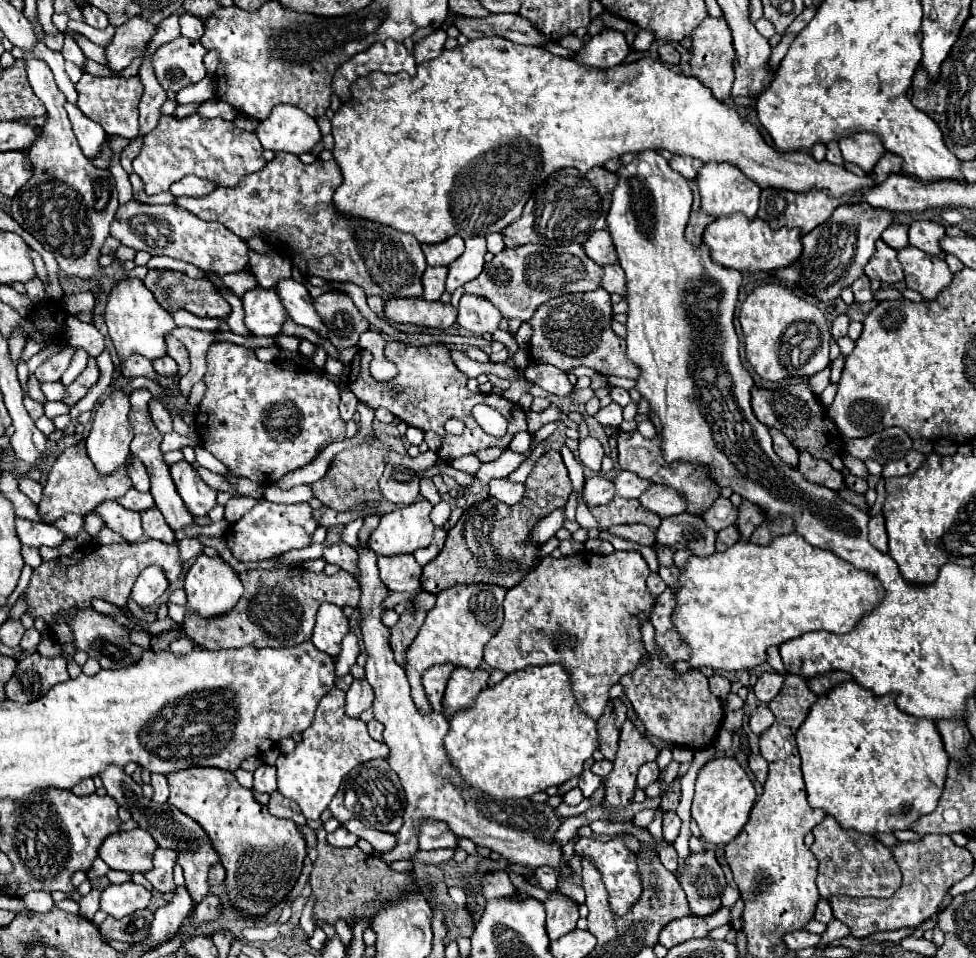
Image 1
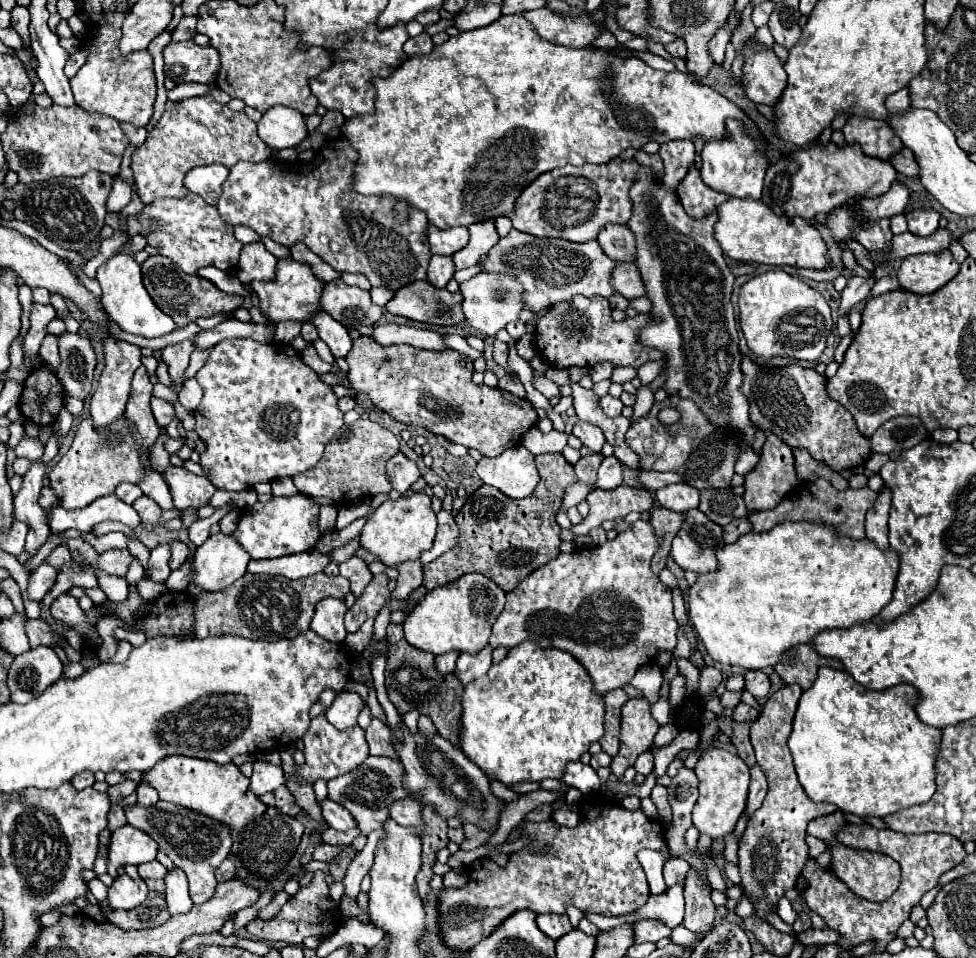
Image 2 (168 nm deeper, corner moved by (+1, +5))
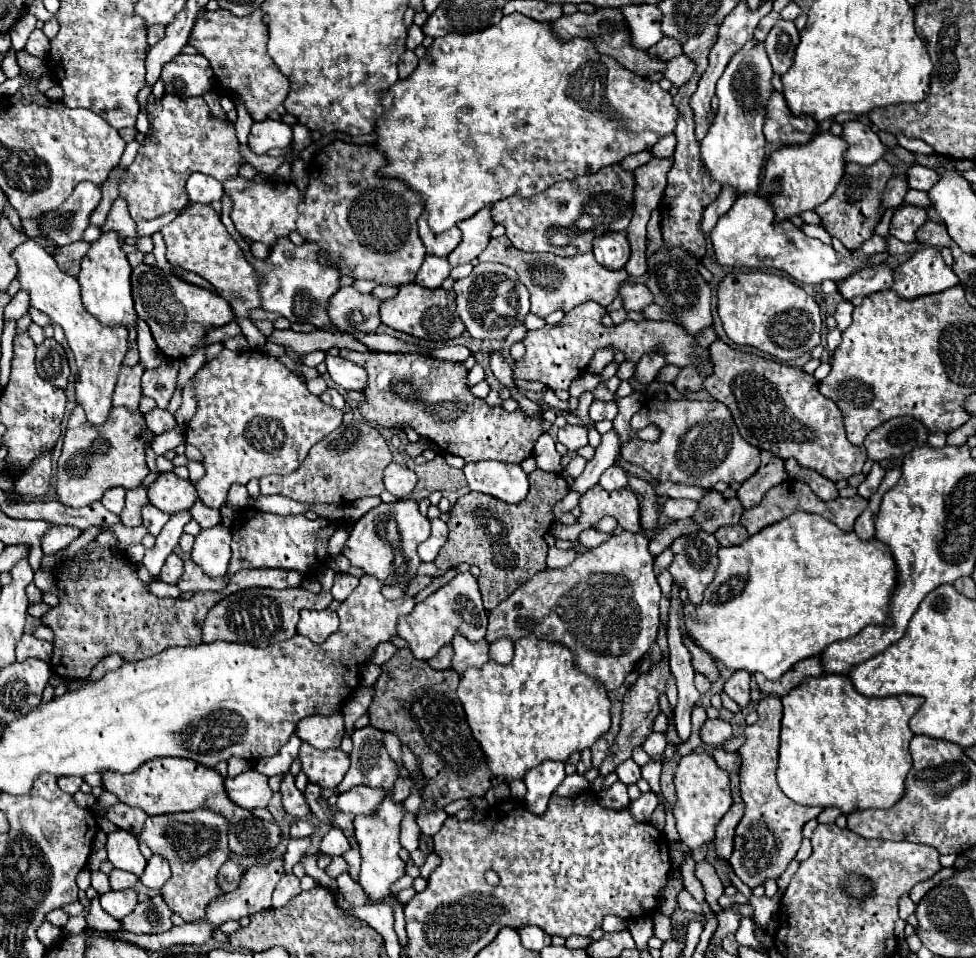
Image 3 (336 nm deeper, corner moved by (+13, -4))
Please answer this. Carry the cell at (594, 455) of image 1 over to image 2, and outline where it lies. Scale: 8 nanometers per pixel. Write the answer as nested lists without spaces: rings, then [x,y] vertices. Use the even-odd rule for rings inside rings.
[[[578,420],[578,422],[574,424],[572,434],[574,434],[576,438],[580,438],[582,444],[584,444],[588,450],[592,450],[592,452],[600,452],[600,450],[602,450],[602,444],[606,442],[606,438],[604,438],[604,434],[602,434],[602,430],[600,430],[598,426],[594,426],[594,424],[590,424],[590,422],[582,422],[582,420]]]

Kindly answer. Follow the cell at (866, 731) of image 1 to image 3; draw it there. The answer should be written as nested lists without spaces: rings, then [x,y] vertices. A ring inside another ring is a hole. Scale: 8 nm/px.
[[[824,673],[820,677],[806,677],[792,693],[782,697],[784,717],[780,733],[778,785],[786,797],[798,805],[808,807],[836,807],[844,815],[862,809],[890,809],[906,793],[906,775],[912,769],[910,739],[914,733],[908,727],[910,717],[924,703],[922,697],[894,695],[872,699],[860,695],[846,675]]]

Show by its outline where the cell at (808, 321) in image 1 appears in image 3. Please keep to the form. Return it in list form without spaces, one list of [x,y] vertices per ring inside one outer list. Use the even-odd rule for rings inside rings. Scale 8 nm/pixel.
[[[762,271],[726,275],[718,287],[718,315],[736,345],[756,347],[780,361],[792,361],[812,351],[821,341],[818,303],[786,277]]]

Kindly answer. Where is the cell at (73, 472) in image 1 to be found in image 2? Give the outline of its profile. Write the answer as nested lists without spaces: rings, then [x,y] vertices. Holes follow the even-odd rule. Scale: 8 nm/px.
[[[126,416],[118,418],[110,426],[94,428],[92,418],[84,418],[78,424],[76,438],[70,450],[62,456],[62,460],[50,472],[50,486],[62,500],[62,506],[68,510],[84,508],[92,500],[112,494],[122,482],[138,482],[144,478],[146,466],[140,460],[140,446],[132,438],[130,424]]]

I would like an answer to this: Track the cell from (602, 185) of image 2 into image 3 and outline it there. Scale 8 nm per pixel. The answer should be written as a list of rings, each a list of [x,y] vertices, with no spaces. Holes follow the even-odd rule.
[[[610,165],[600,169],[594,175],[582,175],[574,181],[562,181],[546,189],[546,193],[538,193],[538,197],[506,197],[506,201],[498,201],[492,205],[492,219],[506,227],[506,237],[514,247],[522,251],[548,251],[562,257],[570,257],[576,253],[592,251],[592,239],[608,233],[608,231],[624,231],[630,223],[632,213],[632,189],[634,175],[624,171],[620,165]]]

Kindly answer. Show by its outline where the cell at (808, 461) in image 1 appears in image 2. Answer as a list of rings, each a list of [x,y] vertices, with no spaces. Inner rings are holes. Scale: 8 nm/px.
[[[796,448],[796,450],[794,450],[794,458],[796,458],[796,474],[798,474],[798,480],[800,480],[800,482],[824,478],[824,480],[828,480],[836,490],[846,490],[846,488],[848,488],[848,482],[846,482],[838,472],[834,472],[832,468],[828,468],[828,466],[822,464],[822,462],[816,462],[816,460],[810,456],[810,452],[806,452],[804,448]]]

